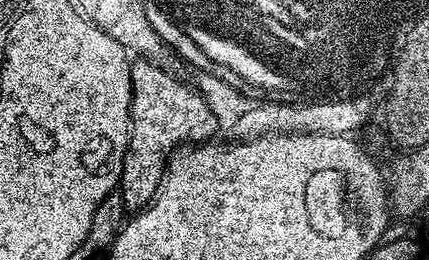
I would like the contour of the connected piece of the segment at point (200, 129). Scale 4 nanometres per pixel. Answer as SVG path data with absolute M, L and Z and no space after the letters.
M138 60L131 65L130 83L130 139L124 152L122 181L127 211L137 212L158 197L166 164L175 150L187 144L201 144L213 139L218 130L218 118L206 98L186 82L173 78L165 65L149 60Z

